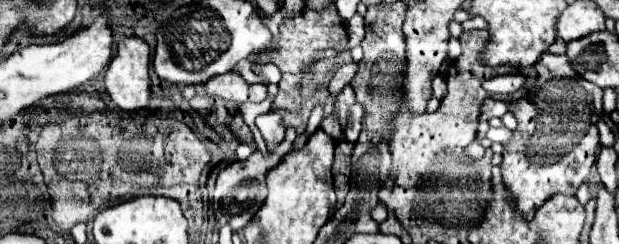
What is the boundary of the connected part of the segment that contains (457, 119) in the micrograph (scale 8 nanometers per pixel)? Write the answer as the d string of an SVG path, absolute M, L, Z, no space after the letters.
M479 30L471 32L469 36L461 34L461 40L465 40L463 54L449 66L447 72L447 94L441 100L441 106L437 112L429 114L399 114L393 120L393 136L387 140L393 156L391 172L387 186L393 186L395 182L401 184L405 190L415 190L421 186L421 182L437 180L437 176L443 176L445 180L453 180L455 184L463 184L463 176L471 180L471 164L473 160L463 152L477 134L477 124L481 116L481 108L487 98L491 98L489 92L485 92L481 82L485 78L497 76L497 74L521 74L521 68L515 66L485 66L479 60L479 54L483 52L479 48Z

